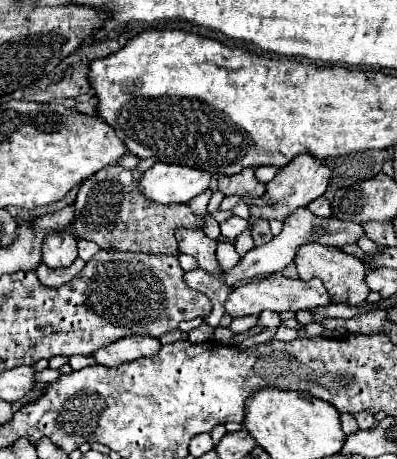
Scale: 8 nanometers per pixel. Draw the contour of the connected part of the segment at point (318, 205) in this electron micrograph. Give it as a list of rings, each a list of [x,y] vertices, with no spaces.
[[[317,198],[317,200],[313,200],[311,204],[309,204],[309,210],[313,212],[313,214],[317,214],[317,216],[331,216],[331,204],[329,204],[329,200],[327,198]]]

